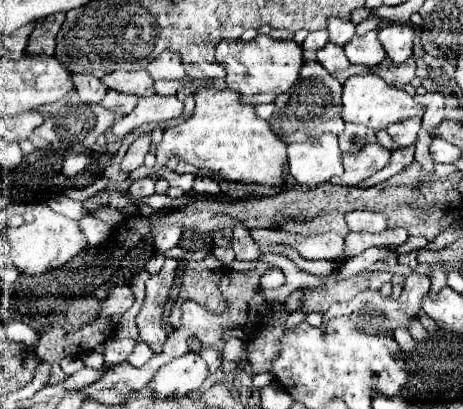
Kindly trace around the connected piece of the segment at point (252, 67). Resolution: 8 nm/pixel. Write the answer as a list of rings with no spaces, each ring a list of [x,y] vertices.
[[[260,34],[250,42],[222,40],[216,48],[216,62],[220,62],[226,70],[228,88],[238,92],[244,102],[268,104],[274,102],[278,94],[284,94],[294,86],[304,58],[302,48],[294,40],[274,40]]]

